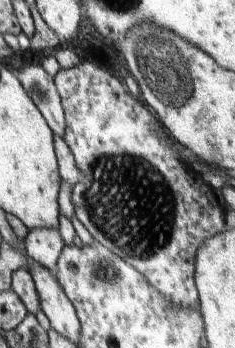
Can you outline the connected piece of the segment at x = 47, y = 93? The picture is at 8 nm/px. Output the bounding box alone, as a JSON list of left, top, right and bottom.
[18,64,67,137]

